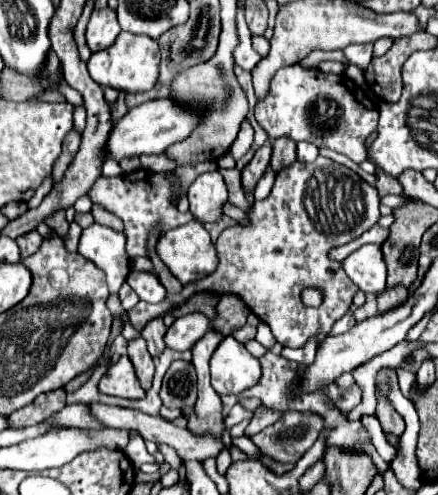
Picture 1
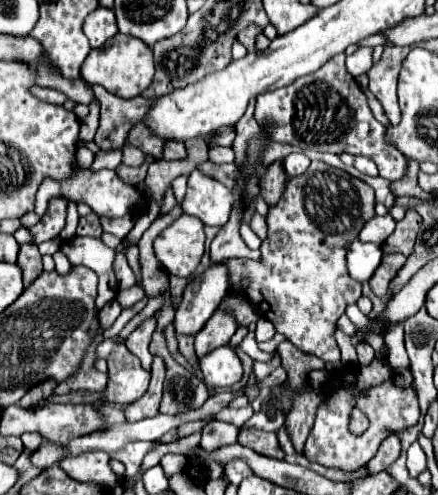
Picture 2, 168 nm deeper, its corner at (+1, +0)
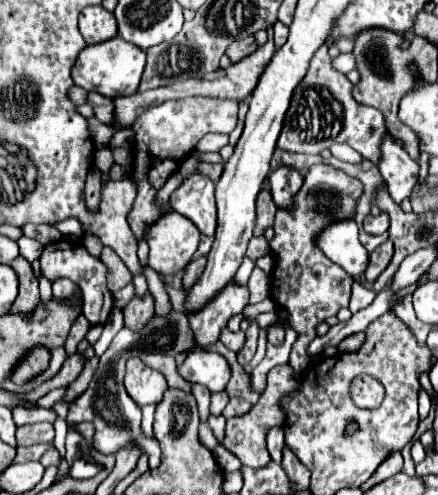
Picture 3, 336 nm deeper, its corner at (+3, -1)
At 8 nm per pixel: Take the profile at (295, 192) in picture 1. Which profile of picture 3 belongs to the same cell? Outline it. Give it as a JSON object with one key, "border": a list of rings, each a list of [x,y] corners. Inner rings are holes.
{"border":[[[314,164],[310,166],[300,192],[294,196],[296,208],[292,204],[290,208],[278,208],[276,212],[276,220],[274,220],[276,234],[268,242],[274,258],[272,298],[280,306],[280,310],[288,312],[286,322],[292,330],[296,330],[298,336],[314,338],[316,326],[326,318],[336,316],[340,308],[348,306],[348,302],[350,302],[348,308],[352,312],[358,312],[366,308],[376,296],[376,292],[364,288],[350,274],[346,274],[344,268],[328,260],[316,244],[324,228],[340,220],[352,220],[356,216],[356,204],[360,196],[362,196],[360,180],[346,176],[342,170],[336,170],[334,166]],[[350,292],[352,292],[352,300],[350,300]]]}

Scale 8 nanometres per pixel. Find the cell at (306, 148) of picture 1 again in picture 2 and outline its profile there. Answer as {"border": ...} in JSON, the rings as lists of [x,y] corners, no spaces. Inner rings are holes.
{"border":[[[292,153],[282,161],[282,167],[284,167],[284,173],[288,179],[294,179],[294,177],[306,173],[308,165],[310,165],[310,159],[304,153]]]}

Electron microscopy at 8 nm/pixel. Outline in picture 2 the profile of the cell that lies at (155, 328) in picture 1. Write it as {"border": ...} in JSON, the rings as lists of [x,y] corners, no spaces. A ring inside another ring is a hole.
{"border":[[[154,357],[152,381],[150,381],[150,387],[148,387],[146,395],[142,399],[130,403],[124,411],[128,423],[158,415],[158,407],[160,407],[160,399],[162,399],[162,381],[164,381],[164,363],[162,363],[160,357]]]}

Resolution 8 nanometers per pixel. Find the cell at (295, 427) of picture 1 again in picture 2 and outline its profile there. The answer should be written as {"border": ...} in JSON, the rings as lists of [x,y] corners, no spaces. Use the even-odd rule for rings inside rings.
{"border":[[[240,429],[238,435],[238,443],[246,445],[250,449],[254,449],[256,453],[262,453],[266,457],[274,457],[274,459],[282,459],[284,453],[278,447],[276,441],[276,433],[266,433],[266,431],[258,431],[258,429]]]}

